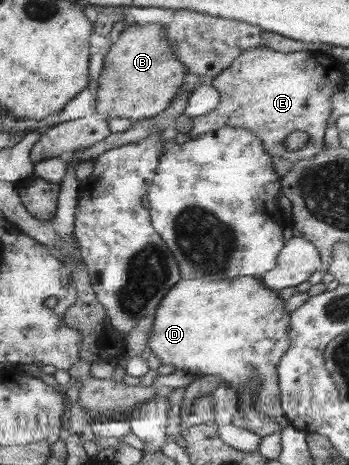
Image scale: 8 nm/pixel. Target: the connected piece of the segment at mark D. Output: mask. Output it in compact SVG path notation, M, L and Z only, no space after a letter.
M249 276L231 280L181 280L163 299L155 312L151 335L148 338L146 352L161 358L162 364L173 365L177 370L189 372L191 376L219 376L227 386L242 388L252 378L258 380L258 391L253 402L259 412L273 418L282 429L290 425L282 407L282 390L280 387L279 363L291 349L292 312L285 308L285 299L278 291L265 286L260 278Z

